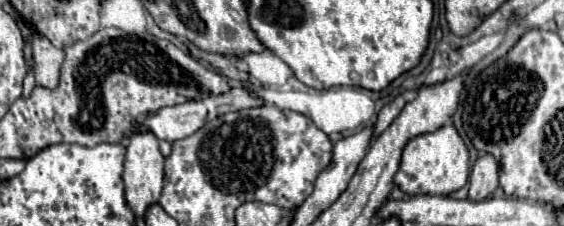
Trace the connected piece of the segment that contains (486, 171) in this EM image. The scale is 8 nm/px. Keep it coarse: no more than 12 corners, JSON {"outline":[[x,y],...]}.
{"outline":[[481,155],[469,175],[469,199],[483,201],[499,187],[499,165]]}

